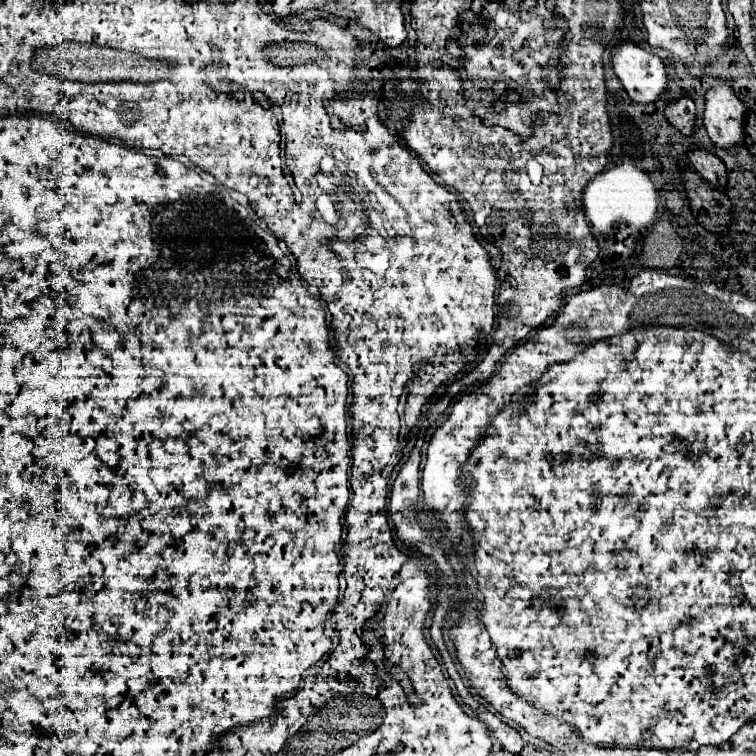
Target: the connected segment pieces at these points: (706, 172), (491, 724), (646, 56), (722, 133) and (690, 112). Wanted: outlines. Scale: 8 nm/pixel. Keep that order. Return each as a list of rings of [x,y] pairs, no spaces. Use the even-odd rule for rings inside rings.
[[[696,149],[696,151],[688,153],[688,161],[692,163],[692,167],[700,173],[700,177],[704,181],[708,181],[710,185],[714,185],[718,189],[726,189],[726,185],[728,185],[726,167],[716,155],[712,155],[710,151],[704,151],[704,149]]]
[[[480,717],[480,719],[488,725],[488,729],[492,731],[492,735],[504,745],[504,749],[508,749],[510,753],[520,753],[522,751],[524,741],[522,741],[522,737],[512,727],[508,727],[498,717]]]
[[[622,43],[612,49],[614,71],[634,103],[654,103],[668,89],[664,63],[640,45]]]
[[[716,81],[716,87],[706,93],[704,125],[714,145],[732,149],[744,143],[746,115],[744,103],[732,93],[726,81]]]
[[[682,97],[674,103],[668,103],[666,105],[666,117],[668,121],[678,129],[682,131],[686,137],[692,137],[694,135],[694,119],[696,119],[696,107],[694,107],[694,101],[688,99],[688,97]]]

